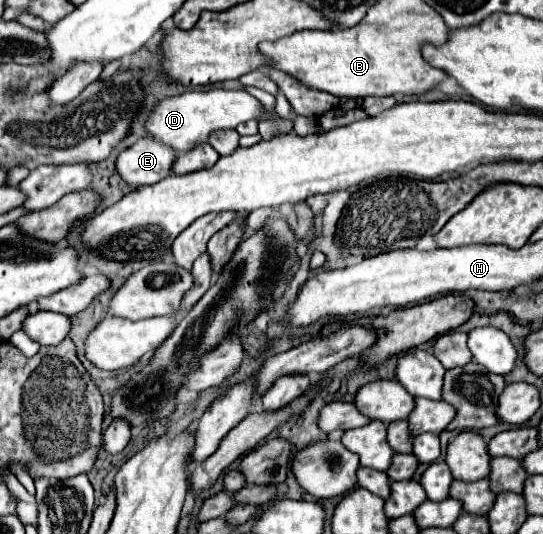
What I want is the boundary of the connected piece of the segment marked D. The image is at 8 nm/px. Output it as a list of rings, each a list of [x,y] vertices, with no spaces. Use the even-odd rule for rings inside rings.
[[[186,91],[176,97],[162,99],[154,105],[152,113],[148,115],[144,129],[148,137],[162,141],[170,149],[174,149],[178,155],[184,151],[194,149],[196,145],[208,141],[208,135],[218,129],[236,129],[236,125],[246,123],[250,119],[258,119],[262,111],[262,105],[258,99],[254,99],[248,91]]]

